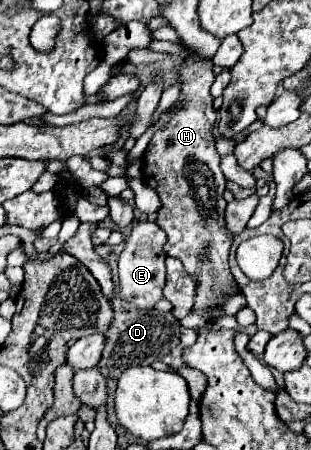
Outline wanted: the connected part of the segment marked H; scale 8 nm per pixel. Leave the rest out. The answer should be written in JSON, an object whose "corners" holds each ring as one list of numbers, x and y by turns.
{"corners":[[198,56,198,62,184,62,182,68,182,108,176,116,158,130,144,156,142,156,142,178,160,196,160,212,156,224,166,232,168,240,164,252,178,258,186,272,196,280,196,300,190,312,200,312,206,324,222,316,222,306,230,298,230,290,236,286,236,278,228,268,228,250,232,246,230,232,226,232,224,212,226,200,222,196,226,178,220,168,220,156,214,148,214,122,216,110,212,106,210,86,214,82,212,62]]}

